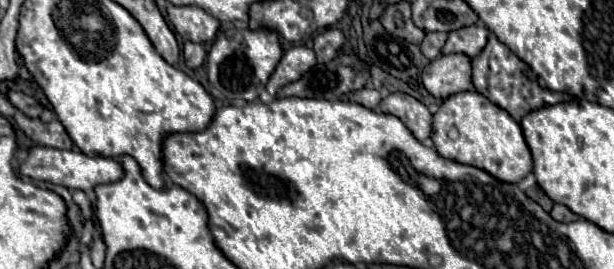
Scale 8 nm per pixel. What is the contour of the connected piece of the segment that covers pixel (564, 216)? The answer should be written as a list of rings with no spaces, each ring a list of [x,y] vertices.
[[[554,205],[554,209],[550,211],[550,215],[556,219],[556,221],[562,221],[562,223],[570,223],[570,221],[578,221],[578,215],[572,213],[568,207],[564,205]]]

